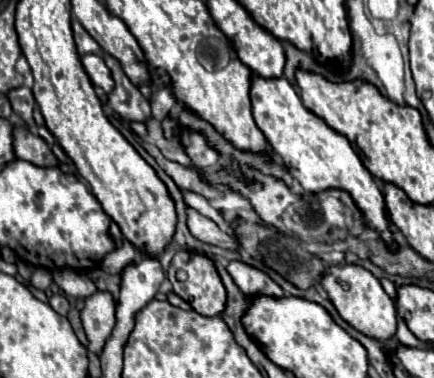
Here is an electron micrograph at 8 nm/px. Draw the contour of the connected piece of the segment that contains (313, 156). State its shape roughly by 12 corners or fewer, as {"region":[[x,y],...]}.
{"region":[[252,74],[252,114],[306,192],[342,188],[394,250],[350,140],[284,78]]}

